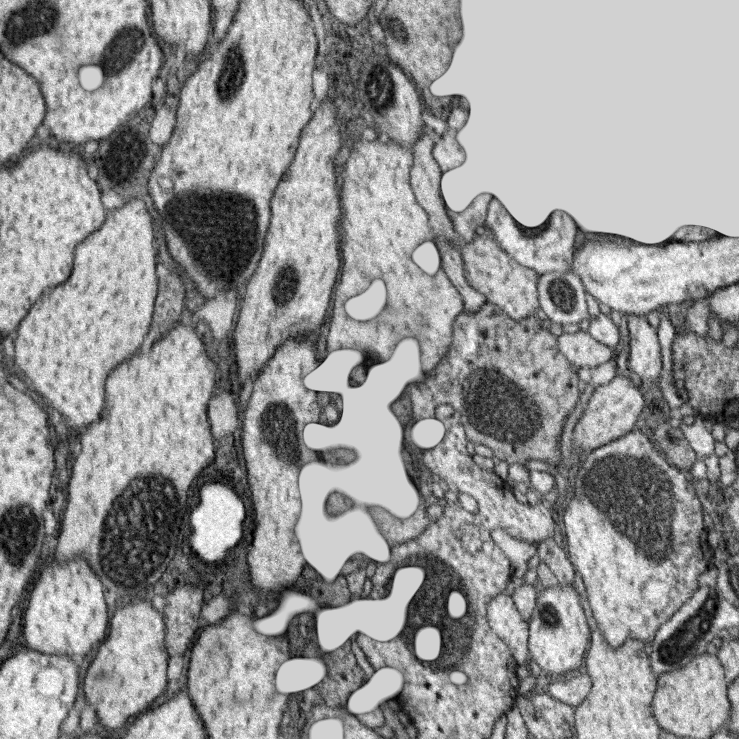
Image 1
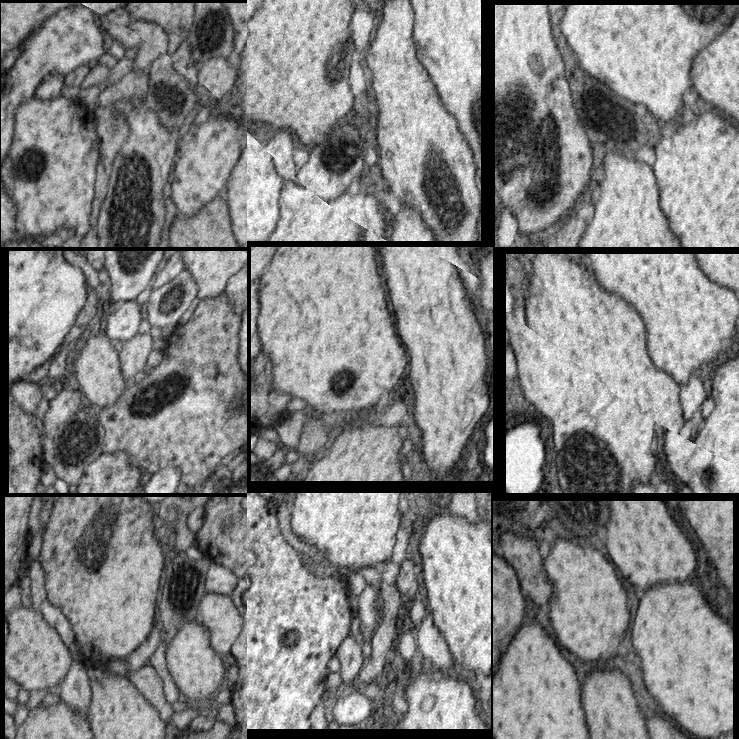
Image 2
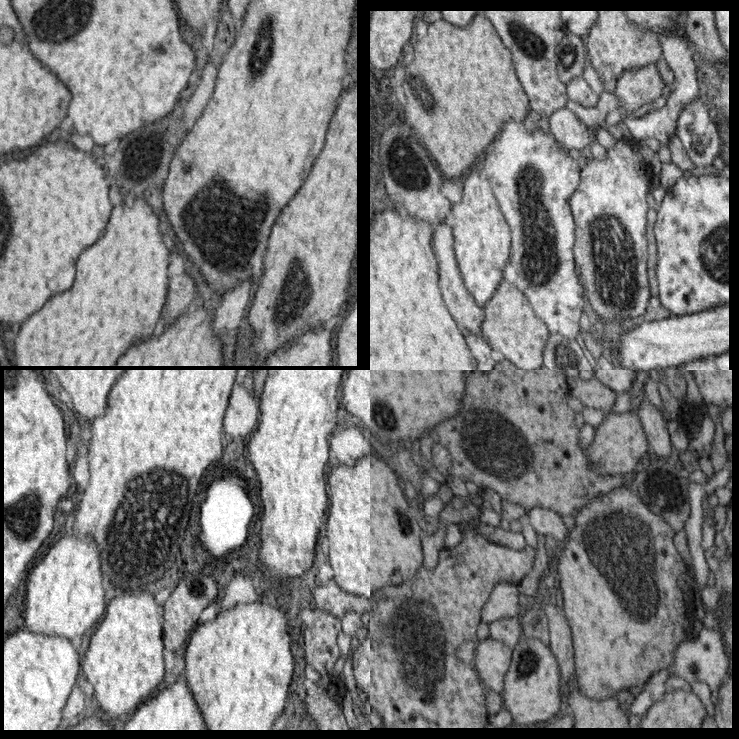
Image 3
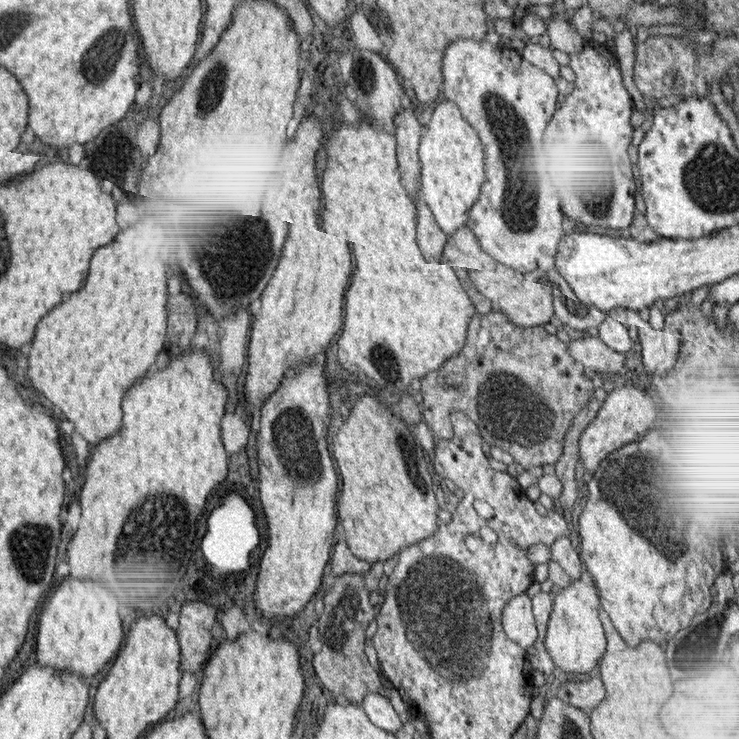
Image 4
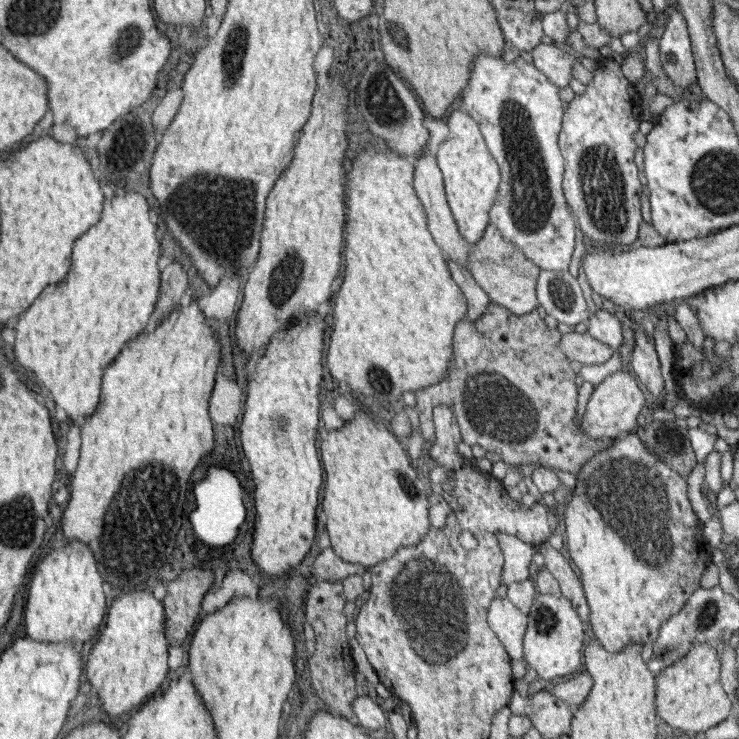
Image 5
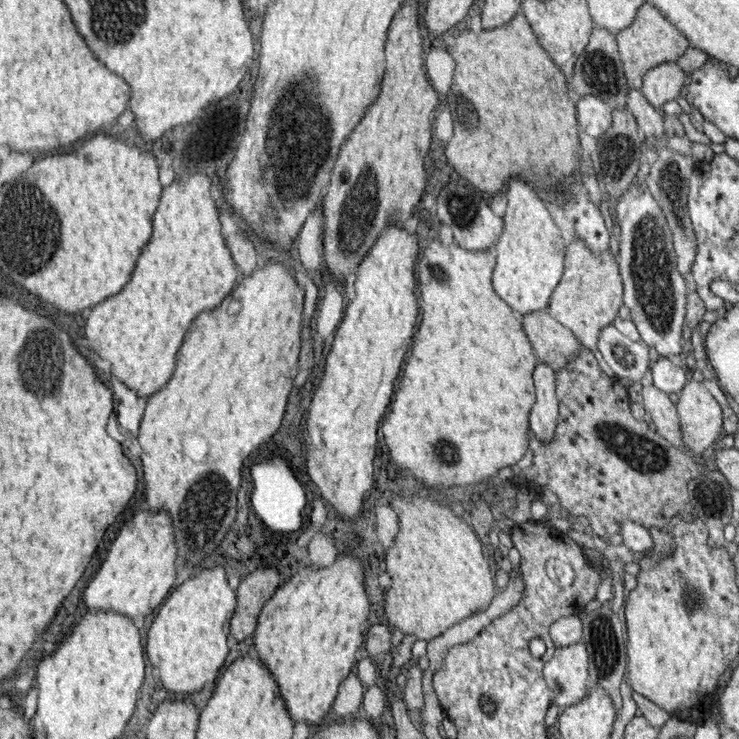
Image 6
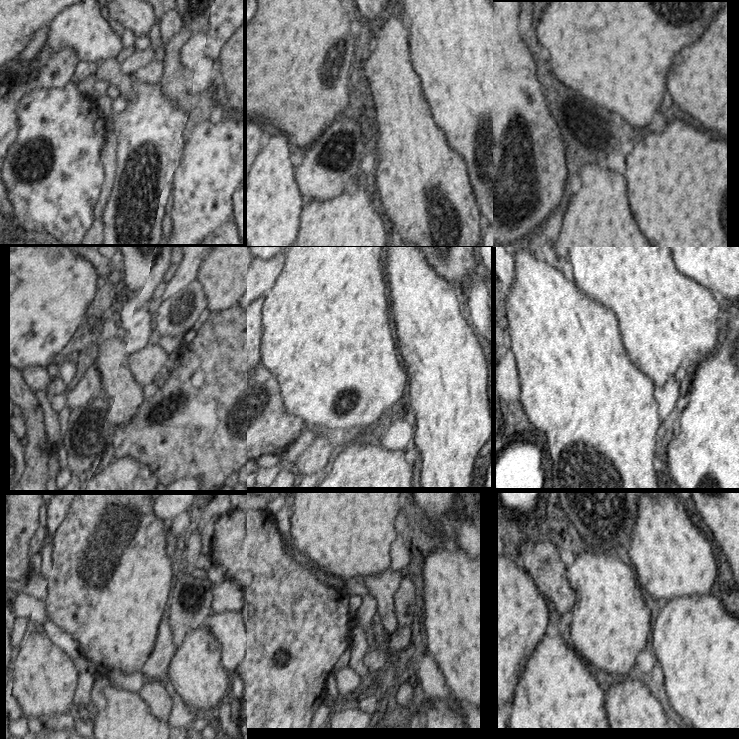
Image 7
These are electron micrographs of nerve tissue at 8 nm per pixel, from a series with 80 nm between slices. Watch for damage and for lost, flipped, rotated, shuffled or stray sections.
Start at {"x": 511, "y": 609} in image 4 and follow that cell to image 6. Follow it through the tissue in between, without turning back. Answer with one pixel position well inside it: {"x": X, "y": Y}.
{"x": 567, "y": 673}

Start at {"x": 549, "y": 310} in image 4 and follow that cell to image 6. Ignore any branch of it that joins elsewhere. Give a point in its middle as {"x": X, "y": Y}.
{"x": 591, "y": 293}

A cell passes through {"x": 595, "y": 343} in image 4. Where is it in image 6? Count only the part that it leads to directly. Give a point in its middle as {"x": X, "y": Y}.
{"x": 664, "y": 415}

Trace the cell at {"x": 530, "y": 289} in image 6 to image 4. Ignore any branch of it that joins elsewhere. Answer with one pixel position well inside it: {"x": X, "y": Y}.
{"x": 452, "y": 169}

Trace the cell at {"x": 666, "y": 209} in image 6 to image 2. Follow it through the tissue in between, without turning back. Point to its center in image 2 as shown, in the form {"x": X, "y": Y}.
{"x": 111, "y": 131}

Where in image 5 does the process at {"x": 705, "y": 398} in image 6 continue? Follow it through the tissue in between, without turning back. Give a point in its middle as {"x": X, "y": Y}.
{"x": 615, "y": 408}

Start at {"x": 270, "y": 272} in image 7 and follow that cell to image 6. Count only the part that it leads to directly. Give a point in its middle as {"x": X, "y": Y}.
{"x": 554, "y": 344}

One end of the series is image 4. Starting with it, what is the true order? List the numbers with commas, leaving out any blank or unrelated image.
4, 1, 5, 3, 7, 2, 6

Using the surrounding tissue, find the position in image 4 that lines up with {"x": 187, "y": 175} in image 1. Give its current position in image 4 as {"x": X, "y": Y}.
{"x": 173, "y": 171}

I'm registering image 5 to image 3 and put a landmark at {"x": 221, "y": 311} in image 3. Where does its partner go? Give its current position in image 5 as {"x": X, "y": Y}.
{"x": 217, "y": 285}

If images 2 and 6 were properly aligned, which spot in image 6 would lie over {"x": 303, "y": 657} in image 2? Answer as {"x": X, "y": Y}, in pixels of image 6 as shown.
{"x": 477, "y": 721}

